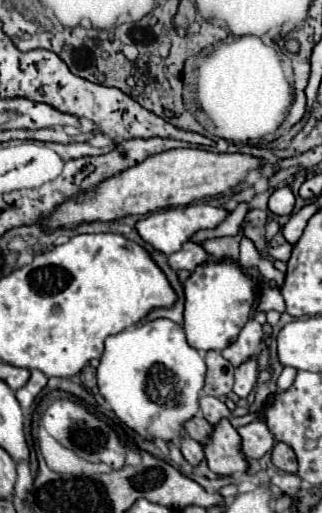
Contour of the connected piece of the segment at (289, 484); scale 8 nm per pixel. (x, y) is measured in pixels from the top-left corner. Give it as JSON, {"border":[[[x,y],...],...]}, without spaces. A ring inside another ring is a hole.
{"border":[[[279,472],[271,476],[271,486],[277,486],[285,496],[295,496],[301,490],[301,478],[297,474]]]}

